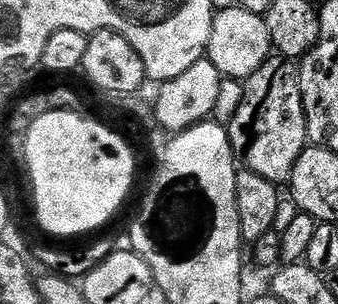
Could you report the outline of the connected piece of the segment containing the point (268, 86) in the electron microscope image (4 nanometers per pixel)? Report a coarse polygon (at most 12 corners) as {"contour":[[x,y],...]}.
{"contour":[[270,58],[228,124],[233,155],[288,185],[309,138],[294,65]]}

